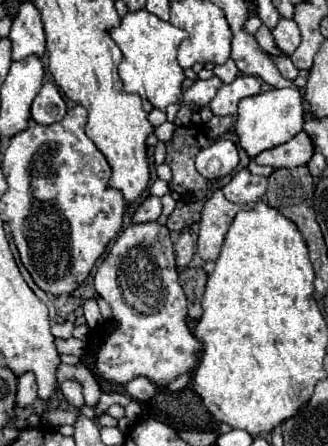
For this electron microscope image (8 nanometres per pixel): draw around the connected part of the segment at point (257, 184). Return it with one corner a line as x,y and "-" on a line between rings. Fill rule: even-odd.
244,168
222,190
224,196
234,204
256,204
260,198
264,198
266,186
268,180
264,176
254,176

